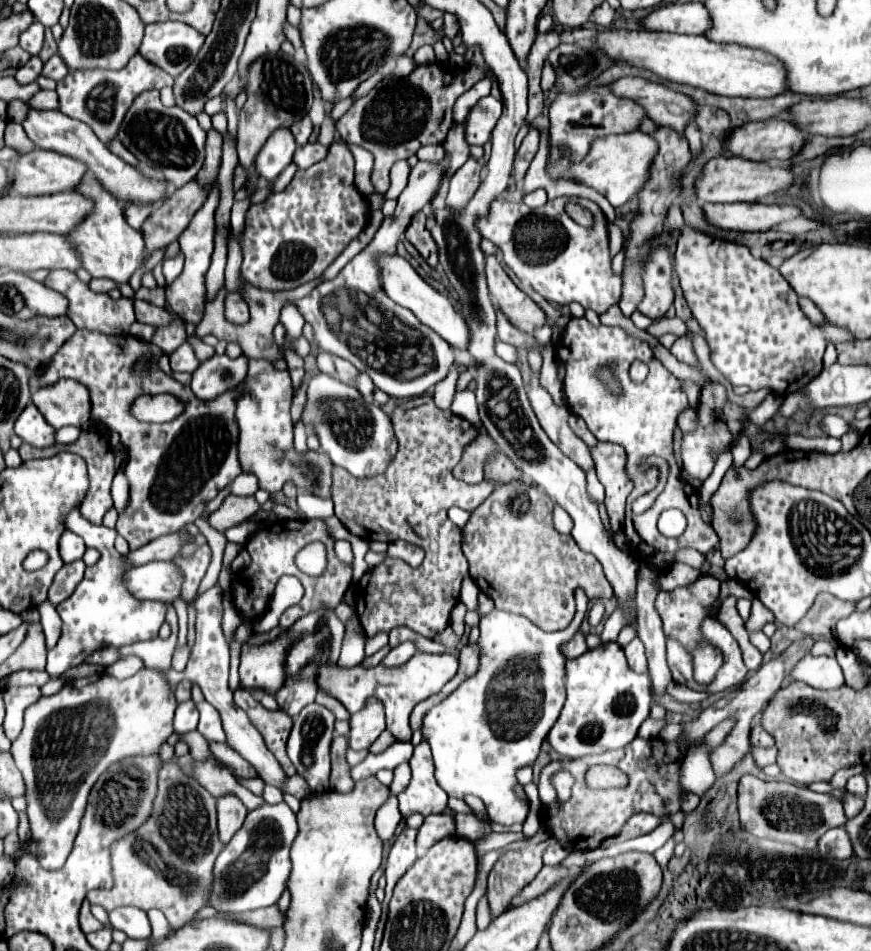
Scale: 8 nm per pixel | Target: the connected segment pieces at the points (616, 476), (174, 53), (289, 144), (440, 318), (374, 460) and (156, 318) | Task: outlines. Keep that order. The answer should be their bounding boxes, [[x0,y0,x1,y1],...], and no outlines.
[[591,443,633,533],[139,21,205,77],[255,131,297,181],[379,255,471,351],[301,373,397,479],[135,299,173,327]]

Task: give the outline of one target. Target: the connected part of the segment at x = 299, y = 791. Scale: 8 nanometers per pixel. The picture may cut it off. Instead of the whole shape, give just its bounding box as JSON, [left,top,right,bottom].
[285,775,309,801]

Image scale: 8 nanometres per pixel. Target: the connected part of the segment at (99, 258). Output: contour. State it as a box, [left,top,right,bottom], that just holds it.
[69,175,147,283]

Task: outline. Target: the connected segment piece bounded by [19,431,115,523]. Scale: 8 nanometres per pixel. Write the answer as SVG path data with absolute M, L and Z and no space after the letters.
M81 431L79 439L71 445L53 445L49 449L35 449L27 443L23 443L19 447L19 455L23 461L29 461L29 459L39 459L39 457L49 457L49 455L57 455L61 451L69 451L69 453L77 453L85 459L87 463L87 471L89 471L89 491L83 499L83 507L79 507L79 511L85 515L85 519L93 521L93 523L101 523L105 513L113 507L113 501L111 501L111 493L109 493L109 487L111 487L111 481L113 481L113 475L115 475L115 457L113 457L113 451L107 443L107 439L103 439L101 435L93 433L93 431Z

